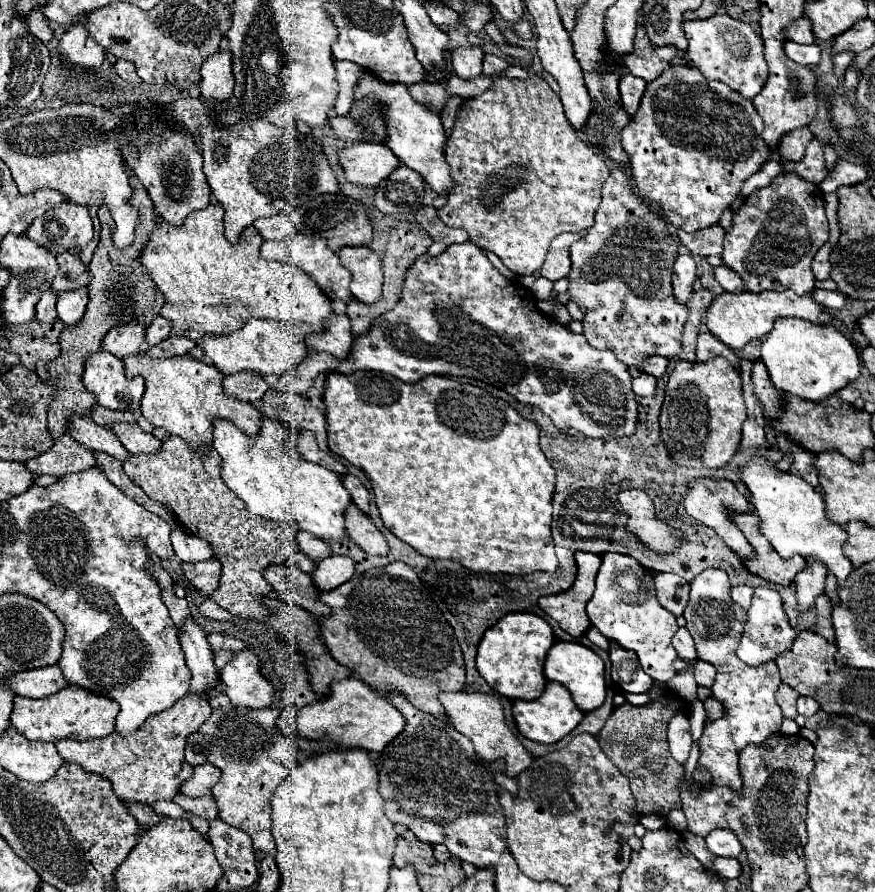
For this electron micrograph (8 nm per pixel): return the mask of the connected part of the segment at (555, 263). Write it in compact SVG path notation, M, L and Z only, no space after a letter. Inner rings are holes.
M561 233L553 239L551 243L551 249L545 257L545 263L541 267L541 275L545 279L551 279L551 281L557 281L557 279L563 279L569 275L569 269L571 269L571 261L569 261L569 247L579 241L581 235L579 233Z

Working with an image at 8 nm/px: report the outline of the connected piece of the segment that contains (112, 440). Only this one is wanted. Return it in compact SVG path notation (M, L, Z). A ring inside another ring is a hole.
M71 417L69 435L93 453L107 453L119 461L127 461L131 457L131 453L123 449L123 443L119 437L115 437L115 433L111 433L111 429L105 429L85 417Z

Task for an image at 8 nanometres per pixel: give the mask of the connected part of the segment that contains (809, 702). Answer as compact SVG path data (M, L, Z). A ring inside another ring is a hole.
M799 697L799 701L797 701L797 711L799 711L799 715L803 715L803 717L811 717L811 715L815 715L815 713L819 711L819 703L817 703L813 697Z

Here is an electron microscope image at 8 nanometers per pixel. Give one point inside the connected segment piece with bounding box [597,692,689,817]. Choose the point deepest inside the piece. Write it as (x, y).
(634, 738)

